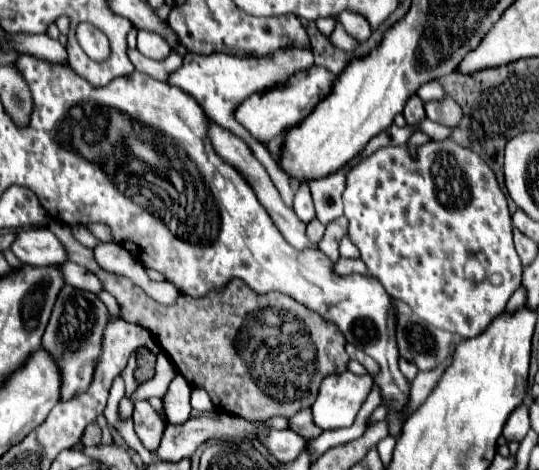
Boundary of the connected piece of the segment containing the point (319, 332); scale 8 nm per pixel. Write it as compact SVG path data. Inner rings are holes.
M51 220L47 228L59 238L69 260L95 270L95 274L103 278L107 292L111 292L121 304L123 320L145 326L153 336L157 336L161 348L167 352L167 356L185 376L185 380L195 388L203 388L209 394L215 408L221 412L239 414L251 420L269 420L273 416L291 418L299 410L309 408L315 402L319 384L327 374L339 374L347 370L349 356L345 352L343 334L339 334L339 330L335 330L335 326L331 326L329 322L323 322L313 310L307 310L303 304L295 302L285 294L279 292L257 294L245 282L231 280L227 284L227 290L223 292L207 294L205 298L191 298L187 294L181 294L173 306L163 306L157 304L151 296L147 296L129 278L99 268L99 264L93 258L93 250L79 244L67 224Z

